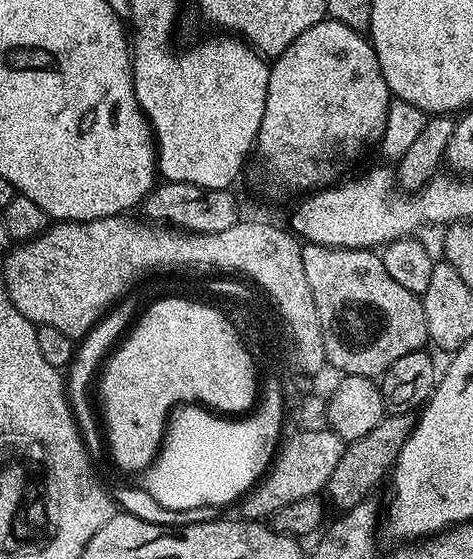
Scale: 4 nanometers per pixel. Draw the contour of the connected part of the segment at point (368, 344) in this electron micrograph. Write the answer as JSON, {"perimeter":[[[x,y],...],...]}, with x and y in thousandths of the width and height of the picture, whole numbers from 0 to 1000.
{"perimeter":[[[649,433],[636,445],[636,472],[645,472],[645,501],[653,501],[662,544],[670,544],[691,648],[727,662],[727,671],[805,673],[833,648],[848,644],[848,637],[865,637],[865,630],[882,630],[905,617],[892,531],[839,508],[839,501],[814,487],[808,460],[791,445],[723,447]]]}

